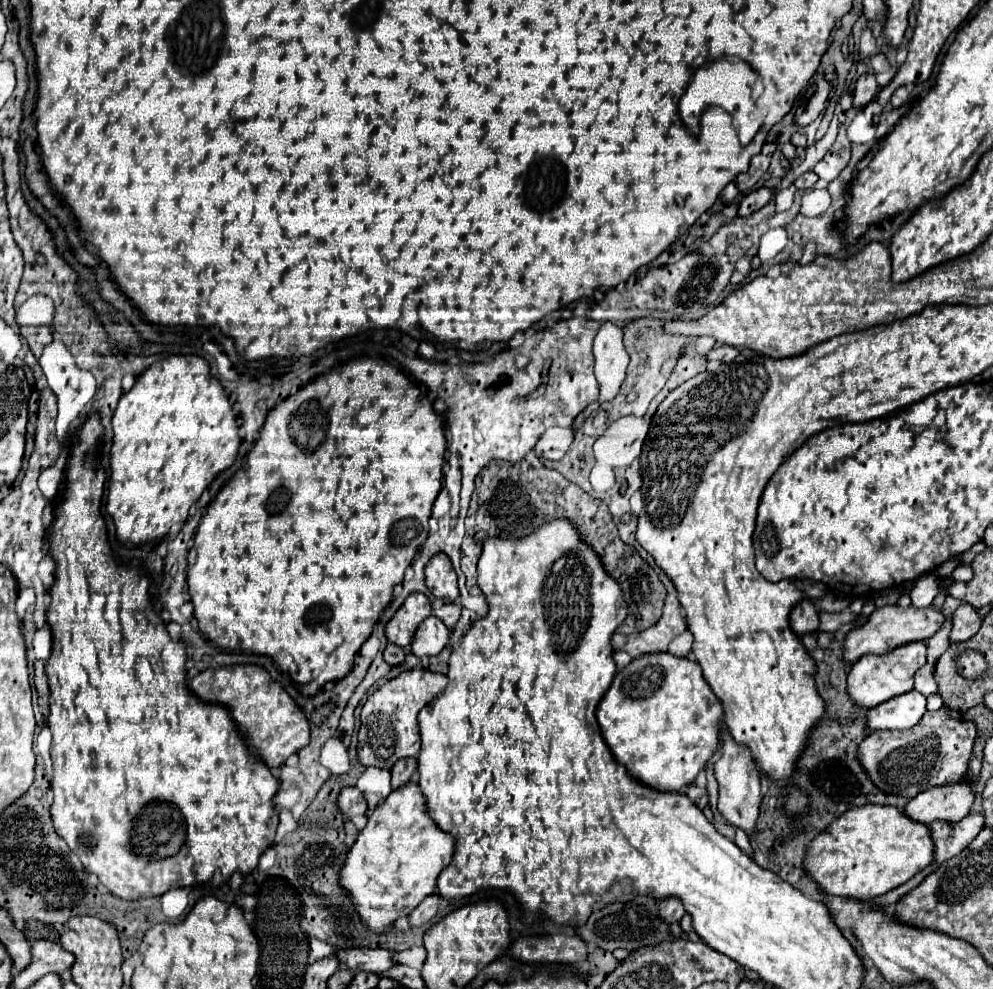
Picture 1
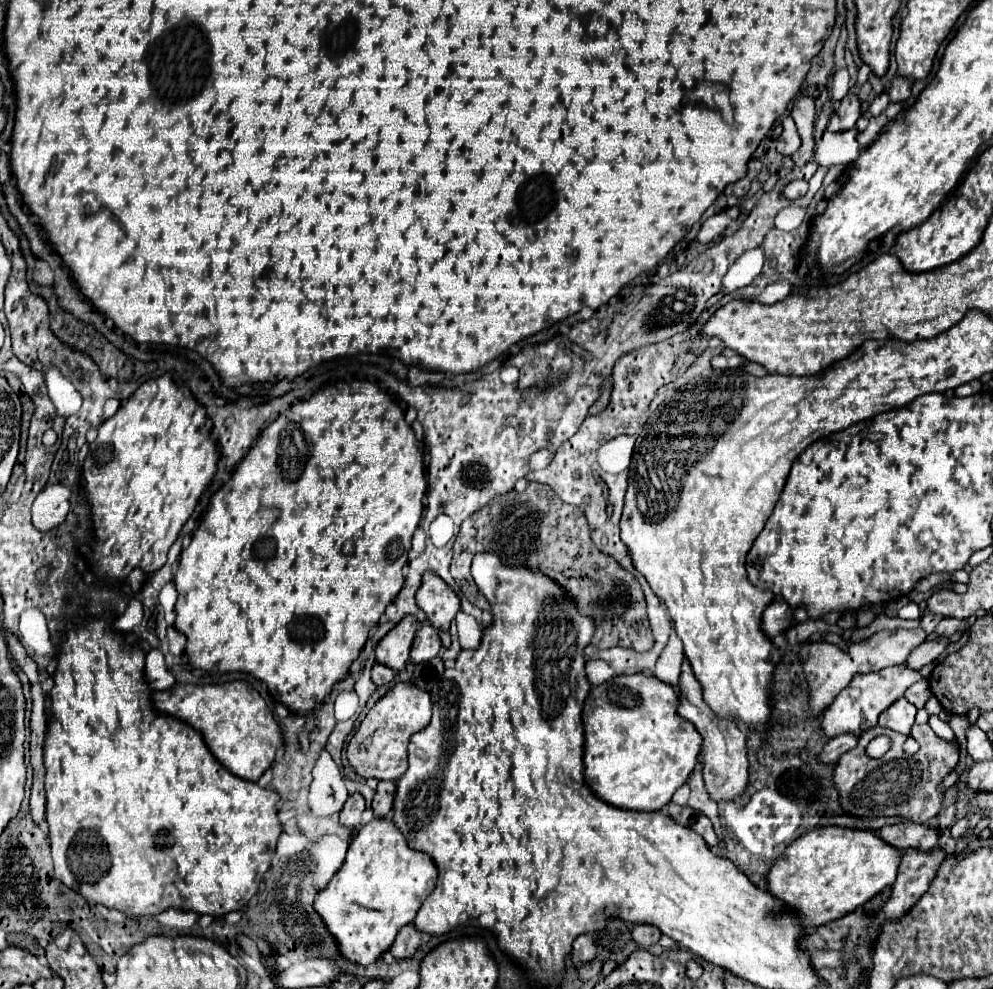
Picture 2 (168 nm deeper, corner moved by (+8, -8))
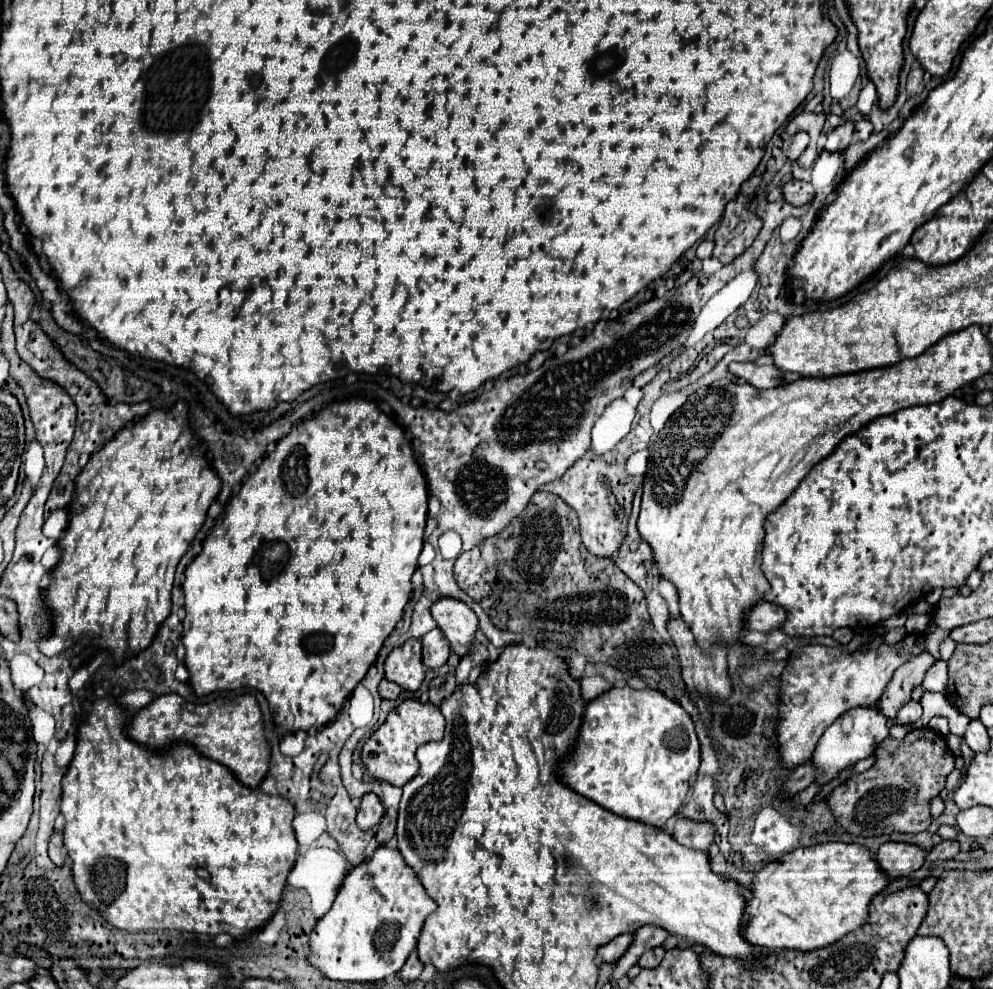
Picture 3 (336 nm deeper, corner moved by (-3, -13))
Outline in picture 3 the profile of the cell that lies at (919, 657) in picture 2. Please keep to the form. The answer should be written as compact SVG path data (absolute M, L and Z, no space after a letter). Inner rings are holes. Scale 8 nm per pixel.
M924 651L920 655L916 655L916 659L910 659L908 663L904 663L892 677L892 683L886 687L884 695L880 697L878 707L886 713L888 719L894 719L894 715L898 713L898 709L910 701L910 693L916 685L922 683L924 673L934 665L934 657Z

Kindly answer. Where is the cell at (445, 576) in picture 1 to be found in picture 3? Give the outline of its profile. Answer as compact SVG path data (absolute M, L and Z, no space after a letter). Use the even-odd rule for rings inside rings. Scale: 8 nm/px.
M442 597L432 605L432 617L450 641L450 647L460 657L468 653L474 631L478 629L476 613L460 599Z

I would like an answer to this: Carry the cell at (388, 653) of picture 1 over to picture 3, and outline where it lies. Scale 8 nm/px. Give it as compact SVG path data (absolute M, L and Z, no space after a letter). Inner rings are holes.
M388 679L380 681L378 691L380 691L382 699L398 699L398 695L400 695L400 687L396 687L396 683L392 683Z

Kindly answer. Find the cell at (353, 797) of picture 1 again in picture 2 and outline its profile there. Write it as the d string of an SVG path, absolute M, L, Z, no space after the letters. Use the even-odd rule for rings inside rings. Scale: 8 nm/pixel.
M351 794L339 814L339 820L343 826L349 826L349 828L355 828L361 820L361 814L365 810L365 798L361 794Z

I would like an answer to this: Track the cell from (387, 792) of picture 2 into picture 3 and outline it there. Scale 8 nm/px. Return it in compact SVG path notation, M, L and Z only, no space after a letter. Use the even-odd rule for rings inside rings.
M390 807L390 809L386 809L386 813L384 813L384 817L382 817L382 821L380 821L378 829L376 829L376 839L378 839L378 843L380 843L380 845L388 843L390 837L394 835L394 829L396 829L396 809Z

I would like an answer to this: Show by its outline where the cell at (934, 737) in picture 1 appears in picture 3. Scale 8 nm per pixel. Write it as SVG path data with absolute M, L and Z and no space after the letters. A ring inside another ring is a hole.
M924 727L910 731L904 739L886 737L874 751L874 765L858 775L850 775L844 783L840 783L828 797L828 803L836 815L836 821L854 835L872 837L872 835L890 835L894 831L902 833L918 833L930 827L932 815L930 815L930 801L940 795L944 789L946 777L954 771L954 753L948 749L942 735L936 735L936 731Z

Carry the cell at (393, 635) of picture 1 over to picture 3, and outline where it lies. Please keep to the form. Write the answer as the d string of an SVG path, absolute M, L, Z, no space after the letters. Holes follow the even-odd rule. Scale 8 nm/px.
M408 639L400 647L392 649L384 663L386 679L398 683L404 689L416 691L424 681L422 643L420 639Z

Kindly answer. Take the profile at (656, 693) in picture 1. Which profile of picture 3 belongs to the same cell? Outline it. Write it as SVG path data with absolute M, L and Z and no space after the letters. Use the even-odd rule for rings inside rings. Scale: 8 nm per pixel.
M624 685L608 689L586 705L580 739L572 755L560 763L560 779L580 795L596 801L616 815L644 821L662 829L664 823L682 807L690 789L690 779L696 777L698 767L700 741L690 713L658 689L632 689L630 685Z

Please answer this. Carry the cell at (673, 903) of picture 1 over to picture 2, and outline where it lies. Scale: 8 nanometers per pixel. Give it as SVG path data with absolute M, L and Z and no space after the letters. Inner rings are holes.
M635 924L633 926L633 940L643 948L655 946L659 942L659 938L661 938L661 932L655 926L649 926L649 924Z

